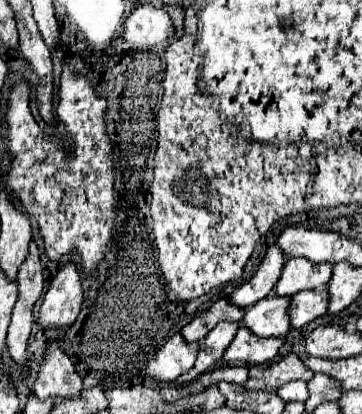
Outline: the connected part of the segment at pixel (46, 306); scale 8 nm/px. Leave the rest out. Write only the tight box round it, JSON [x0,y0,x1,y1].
[36,264,82,328]

